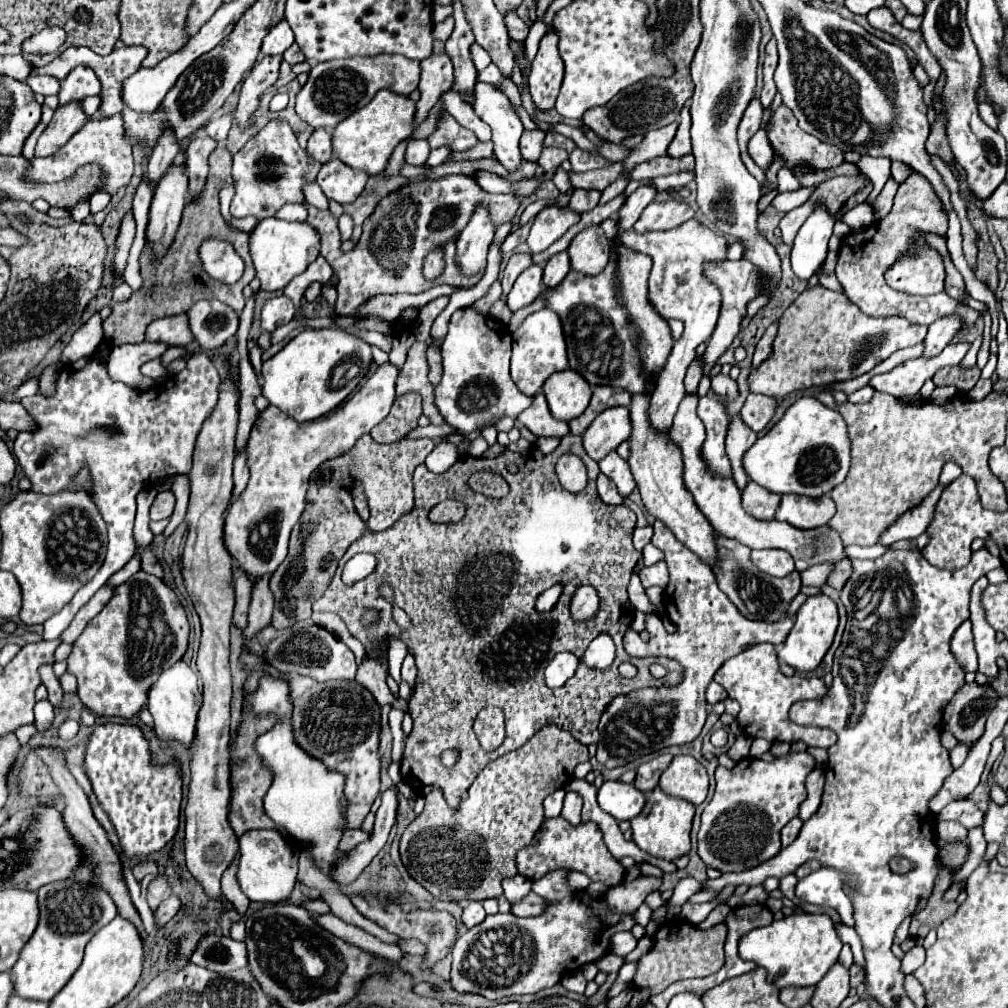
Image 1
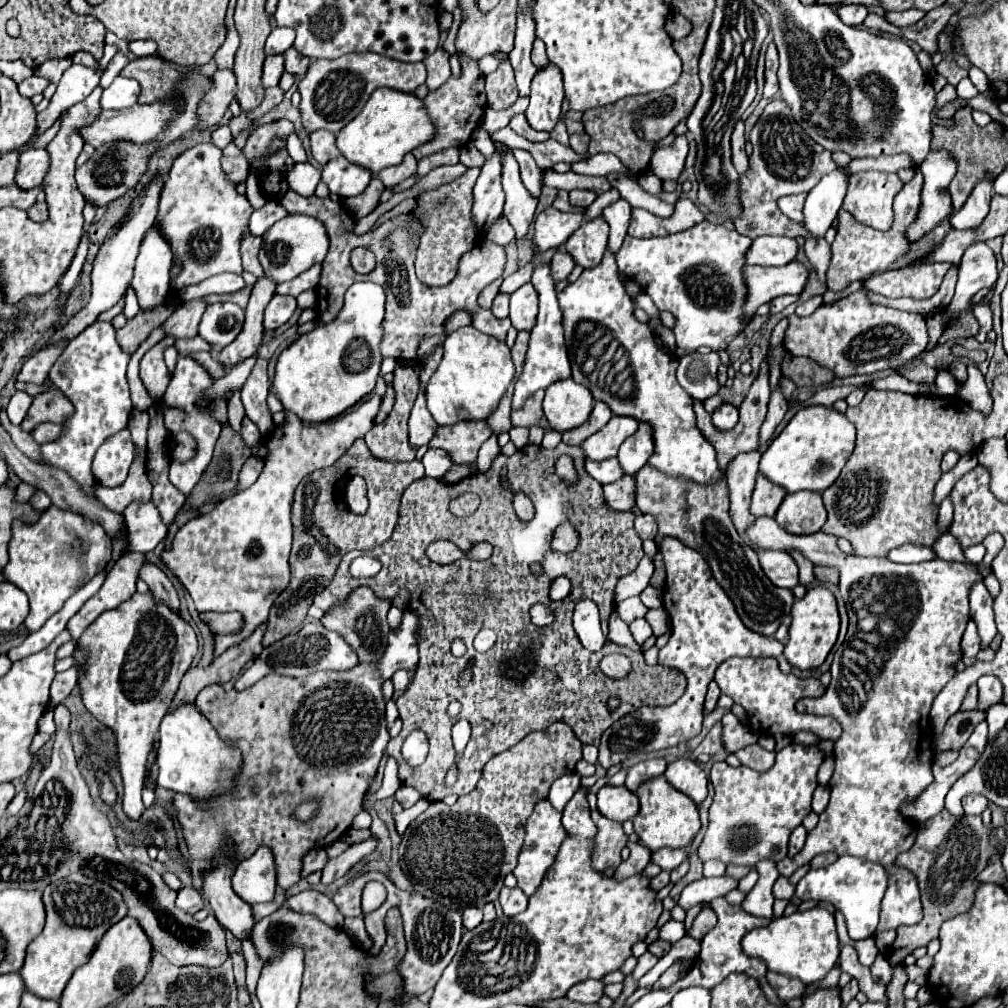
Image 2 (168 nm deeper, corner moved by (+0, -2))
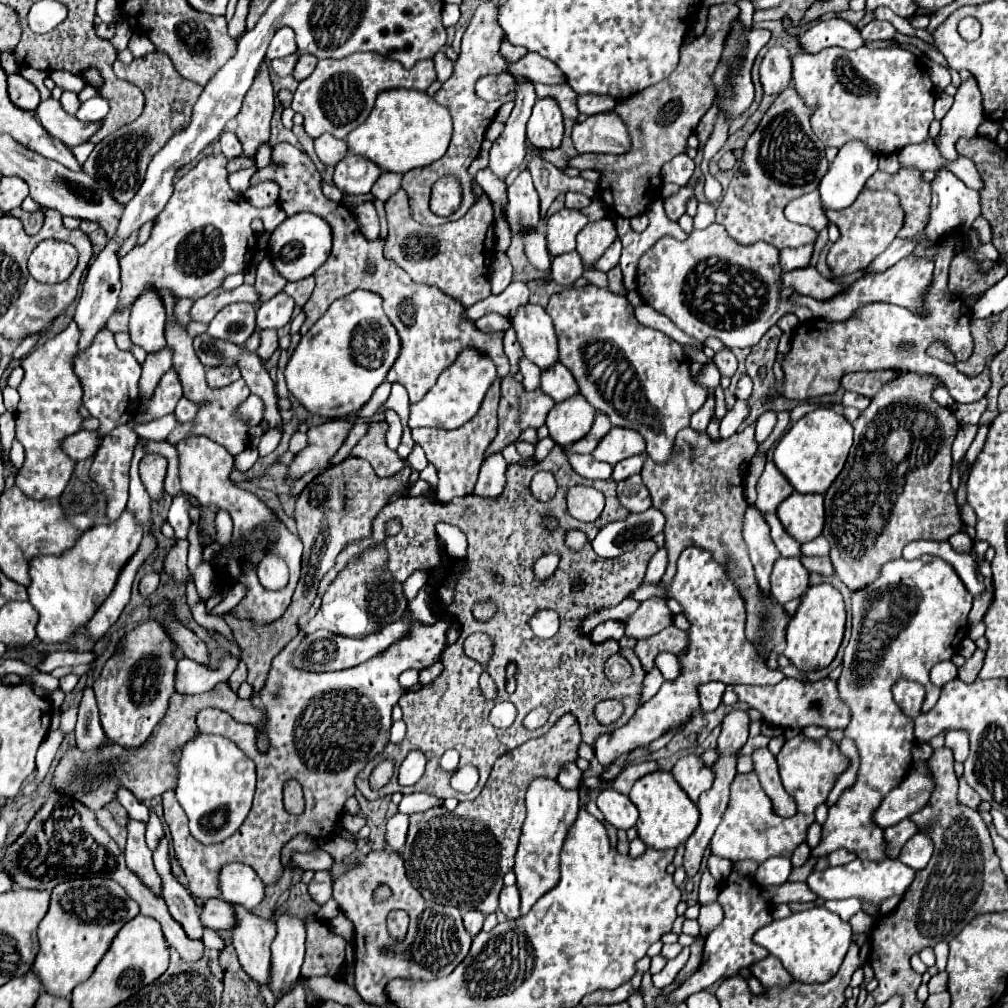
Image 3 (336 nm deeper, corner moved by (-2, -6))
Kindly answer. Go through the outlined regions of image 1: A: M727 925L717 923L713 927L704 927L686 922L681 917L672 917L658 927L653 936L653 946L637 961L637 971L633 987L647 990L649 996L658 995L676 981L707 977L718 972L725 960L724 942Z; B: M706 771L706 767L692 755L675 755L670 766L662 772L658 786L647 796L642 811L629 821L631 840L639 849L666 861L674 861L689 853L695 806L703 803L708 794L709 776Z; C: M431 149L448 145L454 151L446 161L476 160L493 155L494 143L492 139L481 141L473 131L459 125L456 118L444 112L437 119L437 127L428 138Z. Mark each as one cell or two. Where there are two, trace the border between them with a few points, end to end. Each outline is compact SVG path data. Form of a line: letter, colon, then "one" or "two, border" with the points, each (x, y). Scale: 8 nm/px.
A: one
B: two, border (656, 786), (665, 794), (687, 800), (695, 805)
C: two, border (480, 140), (466, 150), (454, 152)

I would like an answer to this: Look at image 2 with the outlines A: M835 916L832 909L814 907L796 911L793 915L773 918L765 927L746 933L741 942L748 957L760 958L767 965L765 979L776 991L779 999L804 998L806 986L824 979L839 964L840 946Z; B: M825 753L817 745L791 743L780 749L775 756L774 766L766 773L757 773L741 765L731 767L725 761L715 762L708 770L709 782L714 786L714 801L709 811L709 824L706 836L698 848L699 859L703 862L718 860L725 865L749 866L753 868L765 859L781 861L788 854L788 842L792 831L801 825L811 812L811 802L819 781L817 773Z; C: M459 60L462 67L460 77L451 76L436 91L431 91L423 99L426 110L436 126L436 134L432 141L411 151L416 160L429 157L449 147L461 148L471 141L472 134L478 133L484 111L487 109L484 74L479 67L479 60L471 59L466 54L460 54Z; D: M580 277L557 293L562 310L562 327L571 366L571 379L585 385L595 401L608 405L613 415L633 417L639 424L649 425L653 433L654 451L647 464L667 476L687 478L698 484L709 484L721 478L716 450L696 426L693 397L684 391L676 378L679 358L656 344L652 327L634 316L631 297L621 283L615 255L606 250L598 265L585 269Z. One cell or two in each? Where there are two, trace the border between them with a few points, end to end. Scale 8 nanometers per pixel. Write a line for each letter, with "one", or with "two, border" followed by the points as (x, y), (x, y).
A: two, border (767, 970), (795, 976), (806, 985)
B: one
C: one
D: one

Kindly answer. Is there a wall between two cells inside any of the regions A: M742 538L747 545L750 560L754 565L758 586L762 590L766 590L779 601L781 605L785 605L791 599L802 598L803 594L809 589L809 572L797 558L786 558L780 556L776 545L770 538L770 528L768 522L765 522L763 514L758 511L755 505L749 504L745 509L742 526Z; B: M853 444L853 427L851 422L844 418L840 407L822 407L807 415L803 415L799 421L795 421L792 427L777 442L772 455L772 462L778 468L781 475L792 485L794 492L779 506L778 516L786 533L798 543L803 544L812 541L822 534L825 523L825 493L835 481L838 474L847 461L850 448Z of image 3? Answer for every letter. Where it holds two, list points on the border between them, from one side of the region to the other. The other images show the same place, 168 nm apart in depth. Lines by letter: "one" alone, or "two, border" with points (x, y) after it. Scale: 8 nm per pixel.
A: two, border (781, 556), (772, 565), (769, 575), (770, 592)
B: two, border (794, 490), (803, 493), (824, 494)

